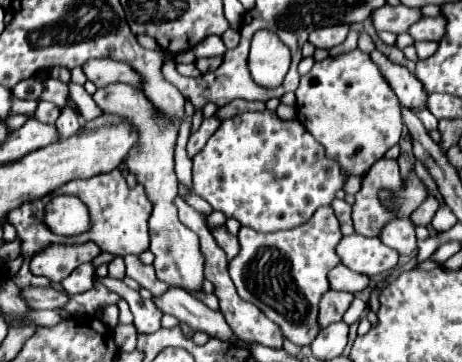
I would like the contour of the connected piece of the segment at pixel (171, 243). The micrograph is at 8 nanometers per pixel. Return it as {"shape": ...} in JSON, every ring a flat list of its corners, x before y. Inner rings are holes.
{"shape":[[107,84,105,88,97,88,93,94,95,104,103,114,115,114,123,118,137,134,139,140,125,156,125,166,131,174,135,174,137,184,145,188,147,198,153,204,153,212,149,218,149,234,151,234,151,252,155,254,155,272,159,280,169,282,171,286,179,286,185,290,201,290,203,282,203,256,199,250,199,238,187,226,179,222,175,198,179,194,177,176,175,176,175,146,179,136,179,126,169,118,161,116,151,100,147,100,145,92,133,88,131,84]]}

